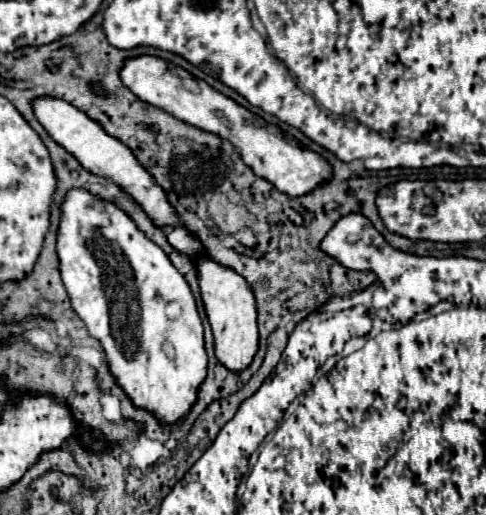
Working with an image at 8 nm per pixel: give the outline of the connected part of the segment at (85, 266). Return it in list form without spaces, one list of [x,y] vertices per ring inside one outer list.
[[[82,188],[68,190],[60,206],[56,254],[72,308],[88,326],[88,332],[100,340],[116,382],[134,404],[152,410],[164,422],[178,422],[194,404],[196,388],[206,376],[208,362],[202,322],[184,276],[124,210]]]

